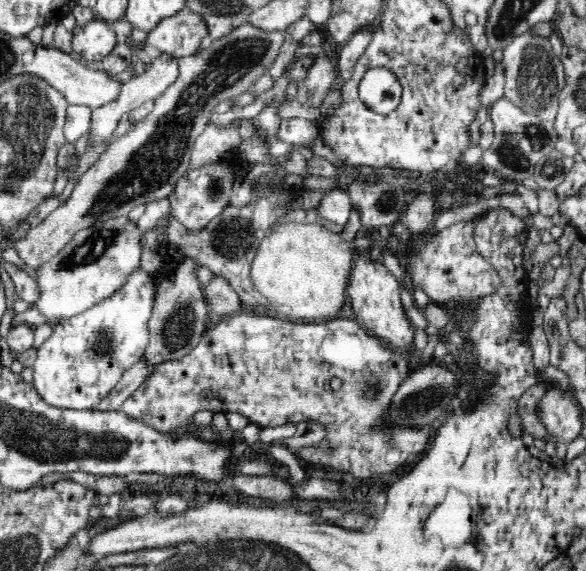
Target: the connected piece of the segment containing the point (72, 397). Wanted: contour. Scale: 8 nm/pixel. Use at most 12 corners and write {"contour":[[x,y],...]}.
{"contour":[[163,279],[123,287],[53,325],[32,384],[94,409],[145,353]]}

